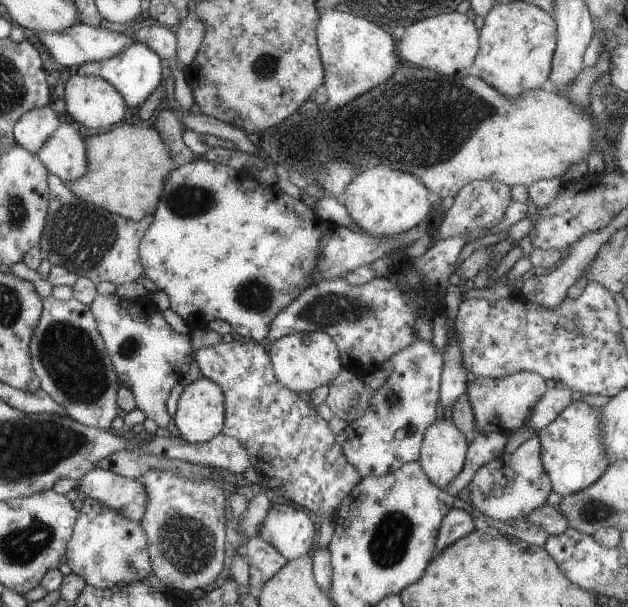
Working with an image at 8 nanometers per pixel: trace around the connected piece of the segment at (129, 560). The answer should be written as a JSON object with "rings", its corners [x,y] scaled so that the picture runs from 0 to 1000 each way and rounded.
{"rings":[[[137,819],[116,863],[100,926],[111,934],[113,944],[158,970],[207,962],[240,949],[232,898],[232,878],[220,858],[204,857],[161,824]]]}

